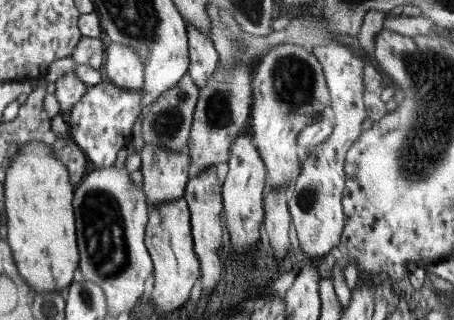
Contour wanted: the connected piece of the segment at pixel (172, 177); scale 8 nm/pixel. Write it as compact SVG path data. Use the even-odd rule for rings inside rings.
M145 144L140 155L143 174L141 188L144 189L145 203L149 208L184 197L191 172L189 151L174 152L155 144Z

